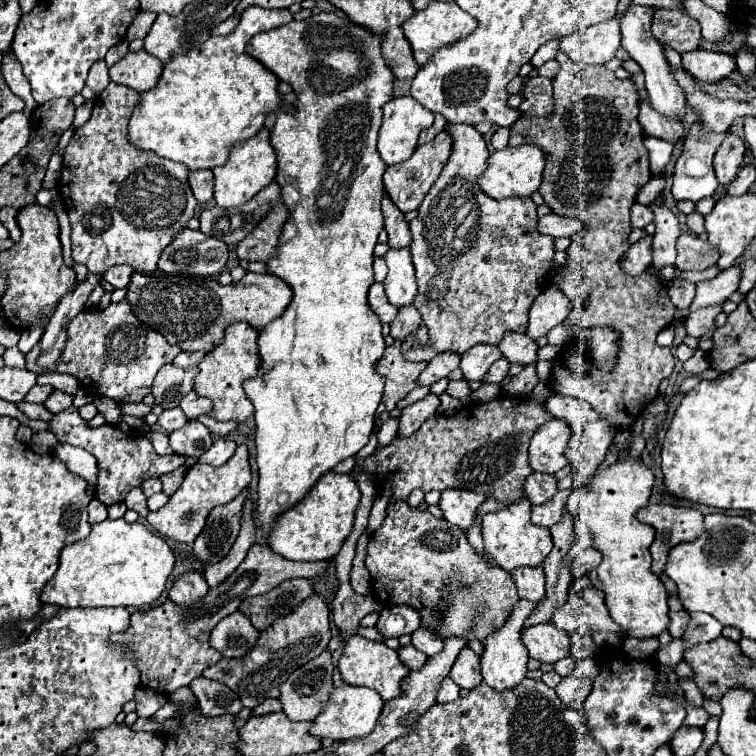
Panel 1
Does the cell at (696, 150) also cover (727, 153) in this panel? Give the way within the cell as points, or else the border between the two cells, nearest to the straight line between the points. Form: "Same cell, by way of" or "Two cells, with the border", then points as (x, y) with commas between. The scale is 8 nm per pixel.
Two cells, with the border (720, 186), (713, 167), (713, 159), (726, 134)

